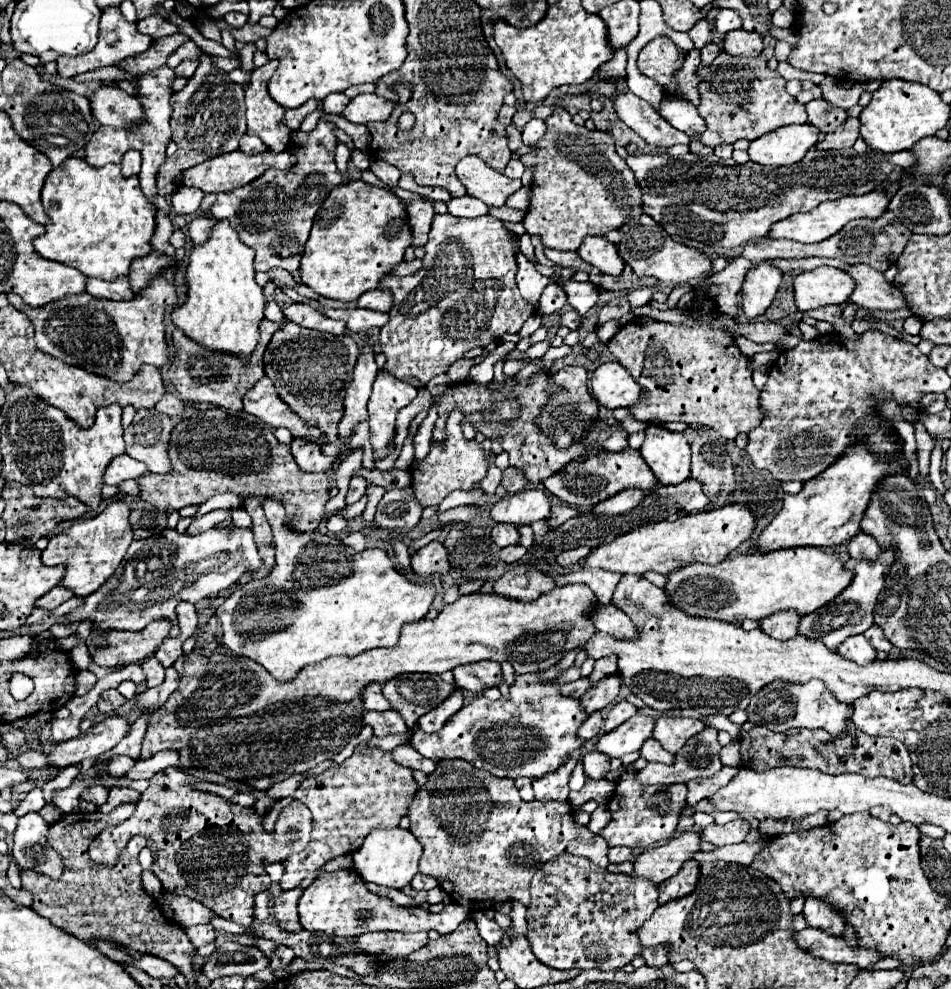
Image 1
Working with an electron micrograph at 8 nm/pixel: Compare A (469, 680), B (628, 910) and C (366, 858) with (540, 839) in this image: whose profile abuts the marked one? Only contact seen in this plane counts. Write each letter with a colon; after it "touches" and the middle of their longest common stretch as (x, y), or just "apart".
A: apart
B: touches (555, 857)
C: touches (420, 845)

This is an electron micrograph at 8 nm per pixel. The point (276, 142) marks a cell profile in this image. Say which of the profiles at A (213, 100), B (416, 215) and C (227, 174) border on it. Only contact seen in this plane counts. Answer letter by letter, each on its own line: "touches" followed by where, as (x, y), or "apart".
A: touches (245, 109)
B: apart
C: touches (277, 151)

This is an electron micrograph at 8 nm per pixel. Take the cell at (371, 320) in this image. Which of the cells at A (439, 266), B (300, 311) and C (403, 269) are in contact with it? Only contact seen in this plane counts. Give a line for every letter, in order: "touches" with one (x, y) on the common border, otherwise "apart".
A: touches (386, 322)
B: touches (334, 318)
C: apart

